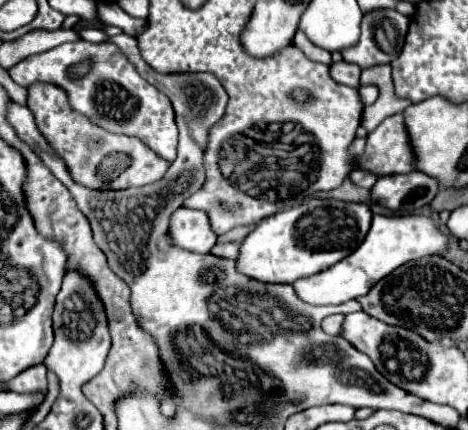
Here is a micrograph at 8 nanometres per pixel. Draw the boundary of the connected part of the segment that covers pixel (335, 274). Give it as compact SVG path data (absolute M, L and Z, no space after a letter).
M375 215L371 229L365 237L365 241L359 245L357 251L347 255L347 259L335 263L335 267L329 267L327 271L319 275L311 275L307 279L297 279L293 283L295 293L299 299L311 305L341 305L349 299L357 299L365 295L377 281L387 277L397 267L419 259L419 257L431 257L431 255L445 255L449 251L449 241L441 227L425 217L425 215Z

